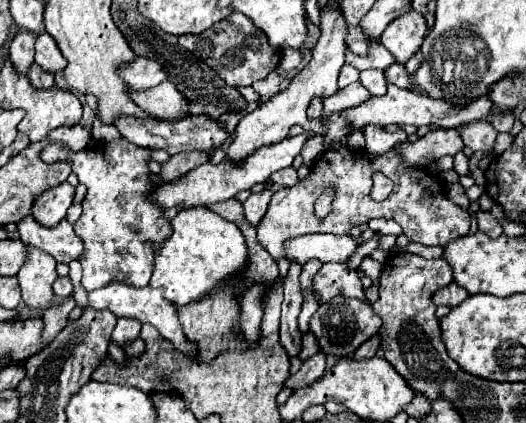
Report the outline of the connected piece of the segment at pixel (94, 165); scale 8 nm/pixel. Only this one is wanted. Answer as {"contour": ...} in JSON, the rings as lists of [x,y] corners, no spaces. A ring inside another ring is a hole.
{"contour":[[[123,138],[115,142],[99,142],[81,152],[73,152],[71,148],[53,142],[41,150],[41,160],[45,164],[69,162],[79,182],[87,188],[83,214],[75,224],[75,234],[85,244],[85,250],[79,256],[83,266],[83,288],[91,292],[113,280],[137,288],[147,286],[155,258],[151,242],[163,244],[173,234],[171,220],[163,220],[163,206],[149,200],[157,186],[147,168],[151,150],[139,148]]]}

